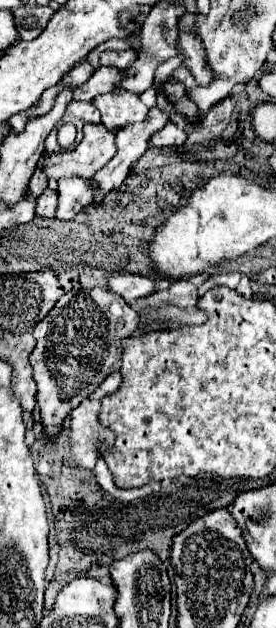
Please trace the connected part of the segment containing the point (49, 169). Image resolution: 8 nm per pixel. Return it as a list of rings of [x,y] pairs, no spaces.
[[[86,125],[84,127],[84,139],[82,143],[70,151],[70,153],[46,153],[44,159],[40,159],[42,171],[46,177],[64,179],[64,177],[82,177],[90,179],[98,167],[106,165],[108,159],[116,153],[114,135],[106,131],[102,125]]]

